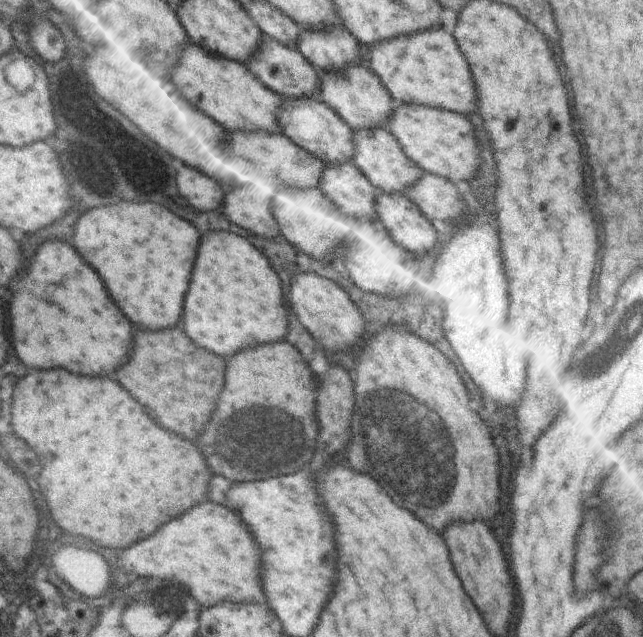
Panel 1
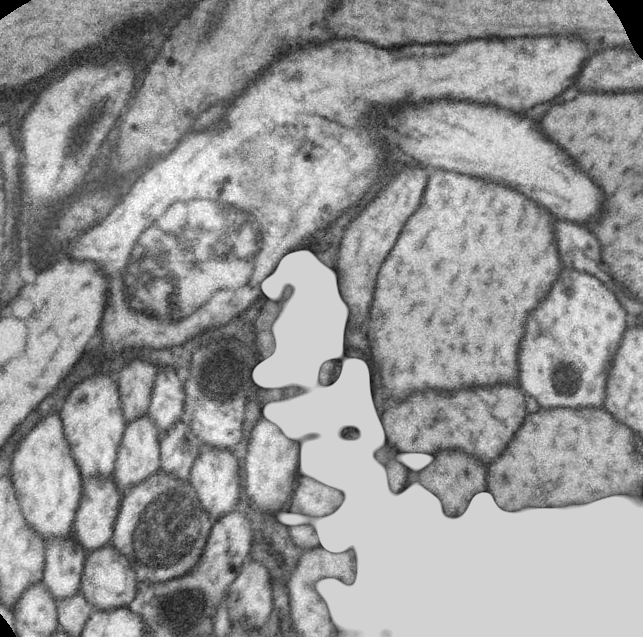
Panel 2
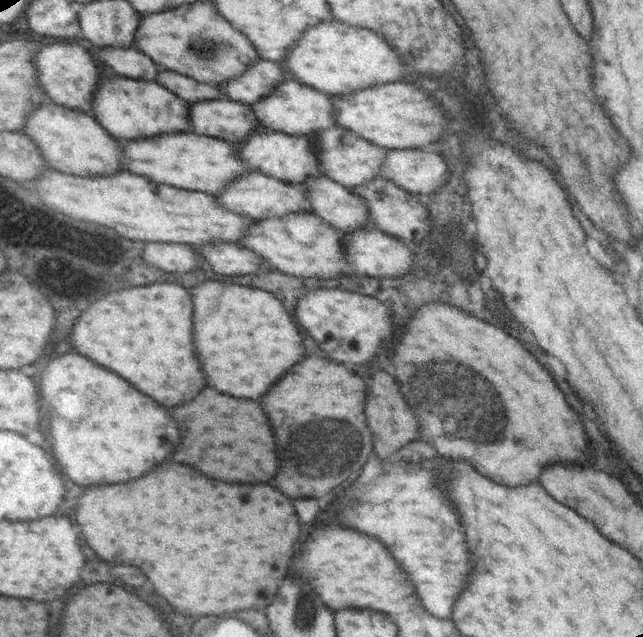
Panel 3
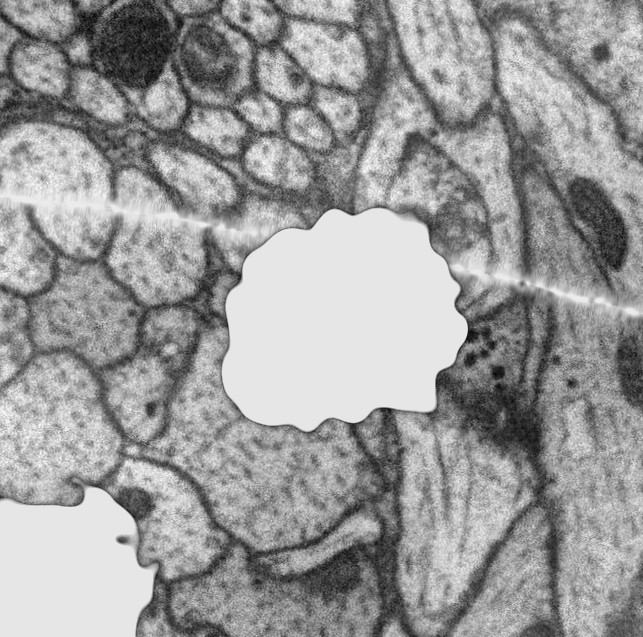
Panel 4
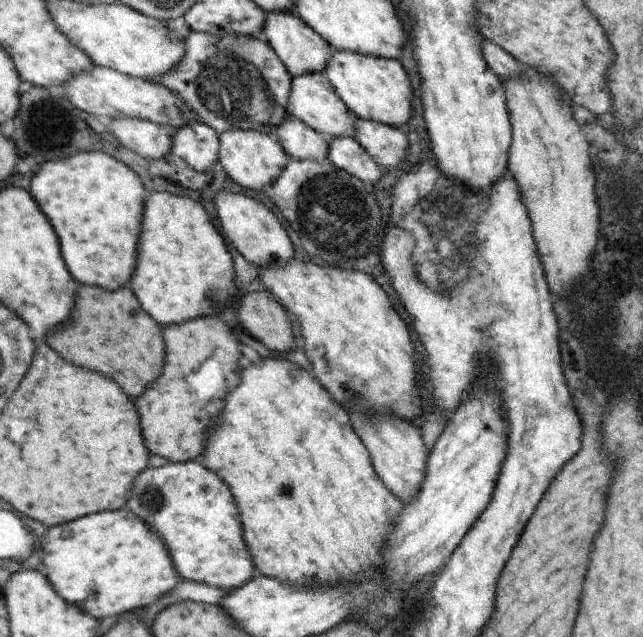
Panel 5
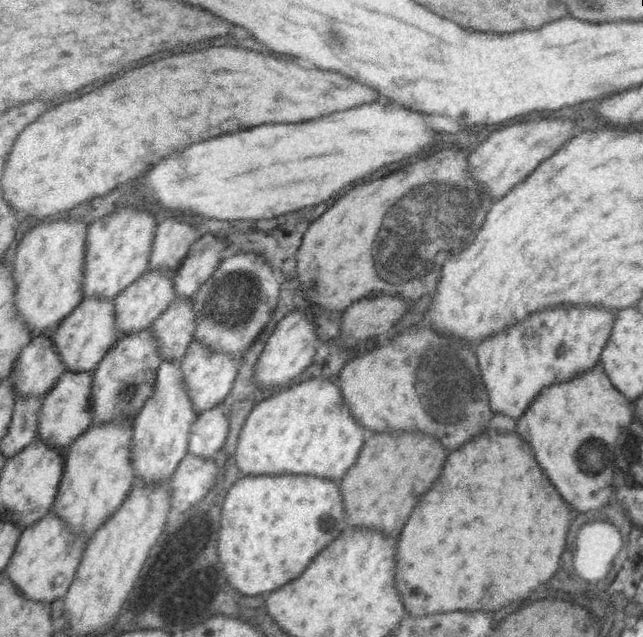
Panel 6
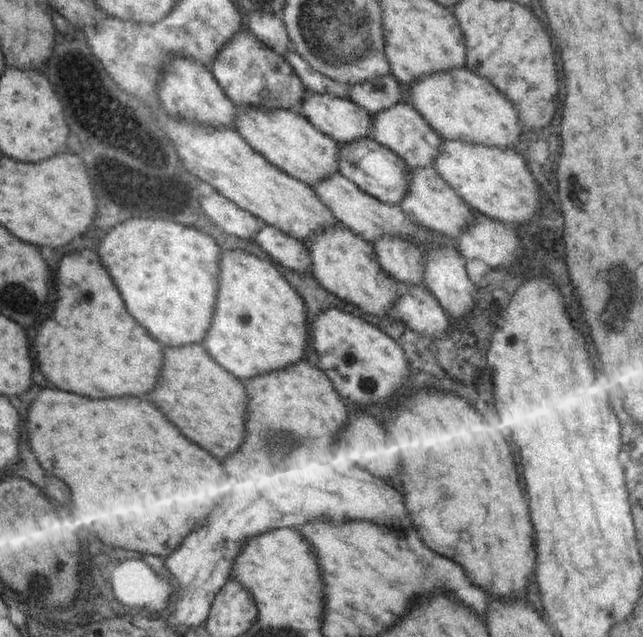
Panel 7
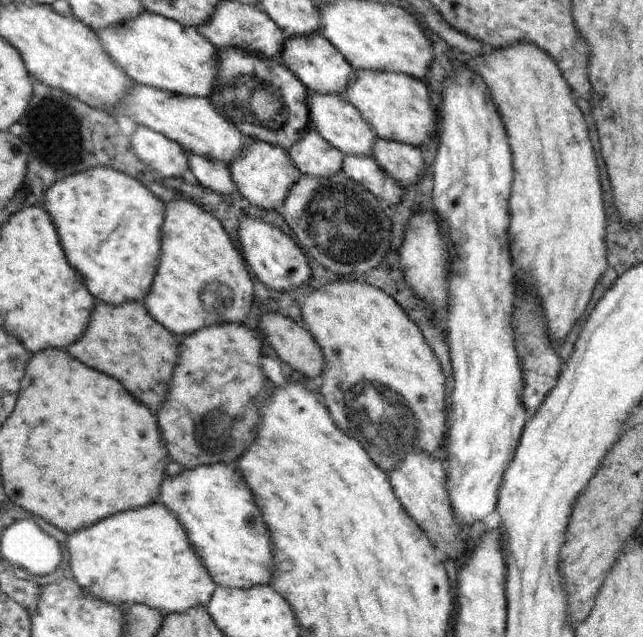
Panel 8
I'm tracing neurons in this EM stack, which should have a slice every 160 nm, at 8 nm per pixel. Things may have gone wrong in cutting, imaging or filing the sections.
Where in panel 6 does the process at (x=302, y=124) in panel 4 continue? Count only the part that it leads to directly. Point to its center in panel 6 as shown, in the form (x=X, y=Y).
(x=206, y=255)

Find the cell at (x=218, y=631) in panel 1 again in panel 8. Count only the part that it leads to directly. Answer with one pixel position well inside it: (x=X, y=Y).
(x=260, y=620)

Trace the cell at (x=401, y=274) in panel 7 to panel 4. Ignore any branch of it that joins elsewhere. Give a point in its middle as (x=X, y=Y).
(x=265, y=116)

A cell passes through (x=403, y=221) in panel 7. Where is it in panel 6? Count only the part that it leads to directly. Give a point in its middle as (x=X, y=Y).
(x=161, y=441)

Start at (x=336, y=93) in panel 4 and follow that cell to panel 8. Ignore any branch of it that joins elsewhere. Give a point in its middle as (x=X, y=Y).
(x=402, y=162)

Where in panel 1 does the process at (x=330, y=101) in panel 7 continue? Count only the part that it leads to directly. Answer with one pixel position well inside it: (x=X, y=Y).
(x=284, y=70)

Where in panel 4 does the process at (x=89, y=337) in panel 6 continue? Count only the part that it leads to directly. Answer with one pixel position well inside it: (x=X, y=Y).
(x=246, y=8)

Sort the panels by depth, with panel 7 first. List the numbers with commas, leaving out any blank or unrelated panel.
7, 3, 1, 6, 8, 5, 2, 4

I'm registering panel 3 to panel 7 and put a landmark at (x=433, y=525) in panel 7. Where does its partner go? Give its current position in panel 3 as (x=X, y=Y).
(x=505, y=462)

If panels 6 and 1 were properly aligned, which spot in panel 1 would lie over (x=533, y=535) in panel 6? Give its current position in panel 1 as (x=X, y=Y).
(x=83, y=502)

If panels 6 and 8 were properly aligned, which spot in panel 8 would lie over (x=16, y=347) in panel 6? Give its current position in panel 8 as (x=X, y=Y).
(x=336, y=12)

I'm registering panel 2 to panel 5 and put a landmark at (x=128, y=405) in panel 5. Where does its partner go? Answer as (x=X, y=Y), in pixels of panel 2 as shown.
(x=496, y=438)

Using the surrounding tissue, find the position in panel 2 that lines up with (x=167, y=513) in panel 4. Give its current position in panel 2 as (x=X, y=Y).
(x=570, y=354)

